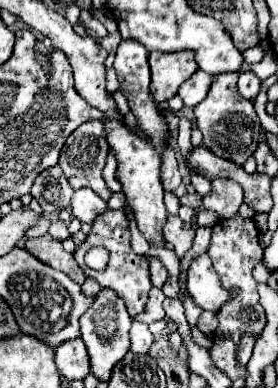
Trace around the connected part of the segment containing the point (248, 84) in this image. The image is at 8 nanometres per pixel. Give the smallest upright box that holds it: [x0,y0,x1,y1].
[239,72,261,100]

